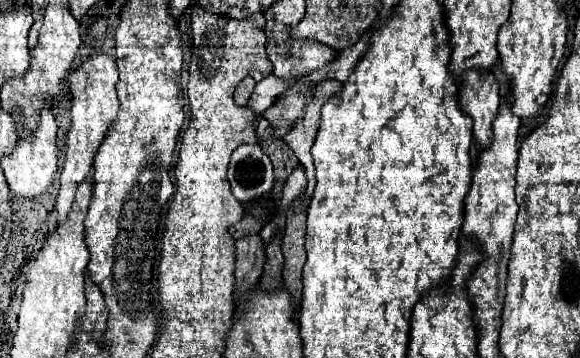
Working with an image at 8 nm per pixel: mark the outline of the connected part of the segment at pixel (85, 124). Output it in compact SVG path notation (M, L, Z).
M94 54L86 64L76 68L66 80L66 86L72 92L72 112L70 112L72 126L68 132L68 150L66 150L64 168L60 174L60 192L58 192L58 198L54 204L54 208L58 212L56 224L64 224L78 186L82 182L86 182L88 178L92 178L94 156L96 156L100 144L104 142L108 130L116 122L116 114L120 108L120 102L116 96L116 82L118 82L116 64L112 58L108 58L104 54Z

